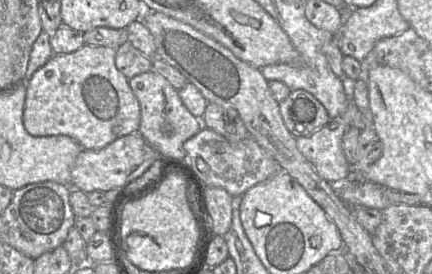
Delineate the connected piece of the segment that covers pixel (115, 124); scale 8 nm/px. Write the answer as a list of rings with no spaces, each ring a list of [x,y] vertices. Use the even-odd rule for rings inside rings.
[[[84,45],[68,54],[53,55],[26,81],[23,125],[32,136],[66,135],[75,139],[84,150],[104,148],[116,139],[137,132],[140,125],[140,104],[126,78],[115,65],[115,47]]]

